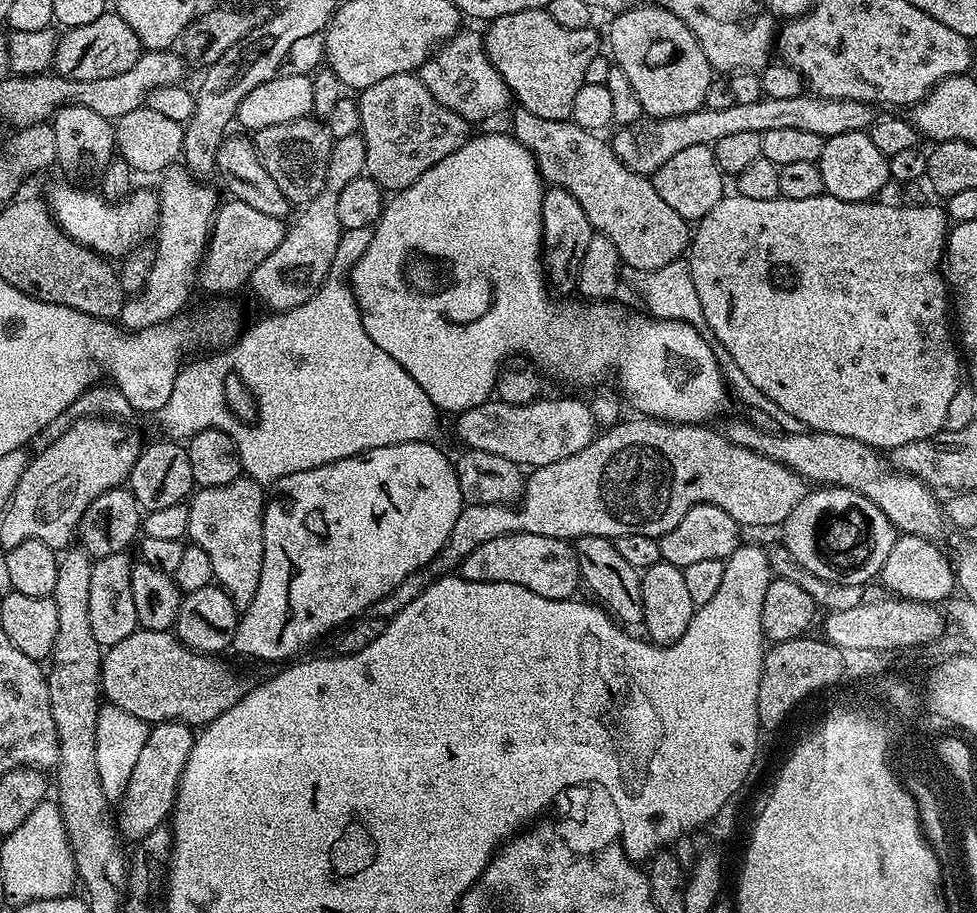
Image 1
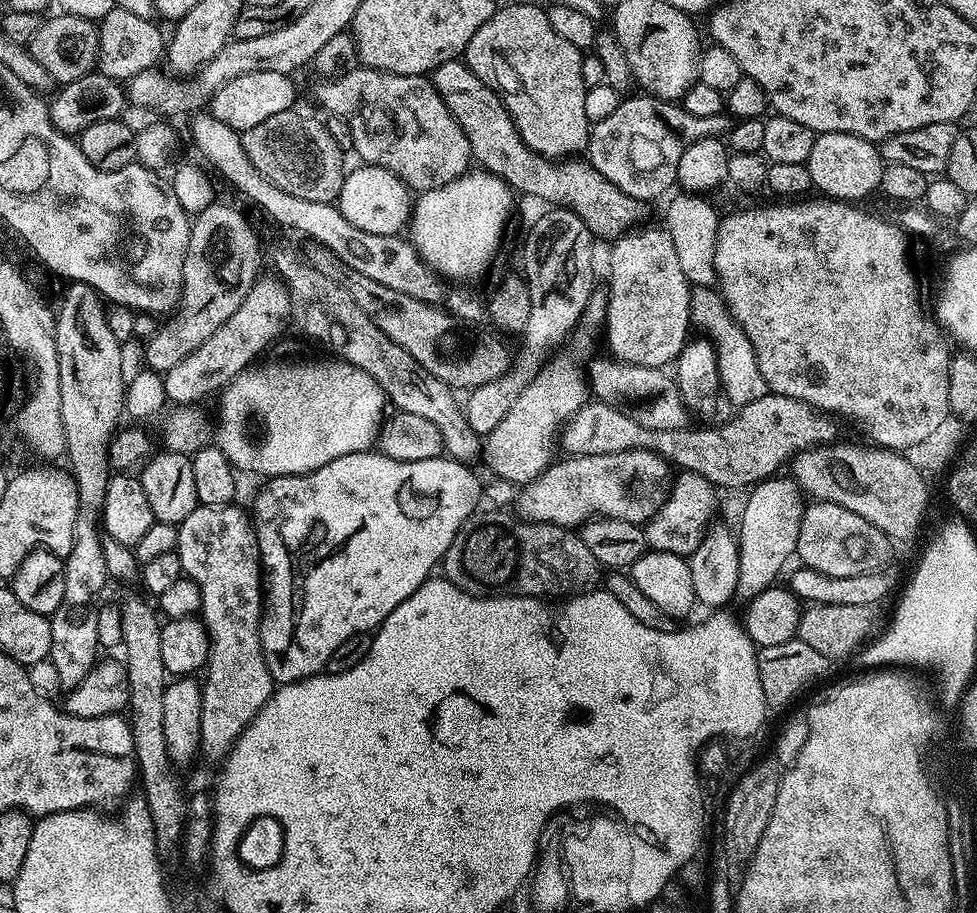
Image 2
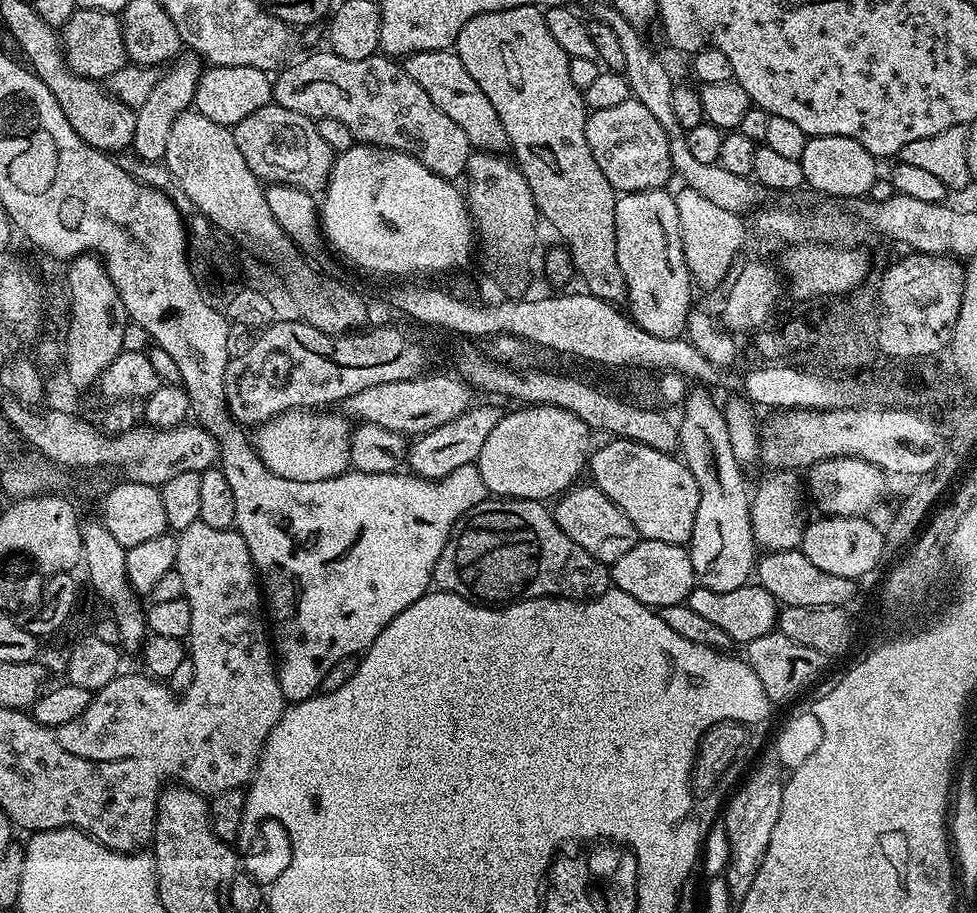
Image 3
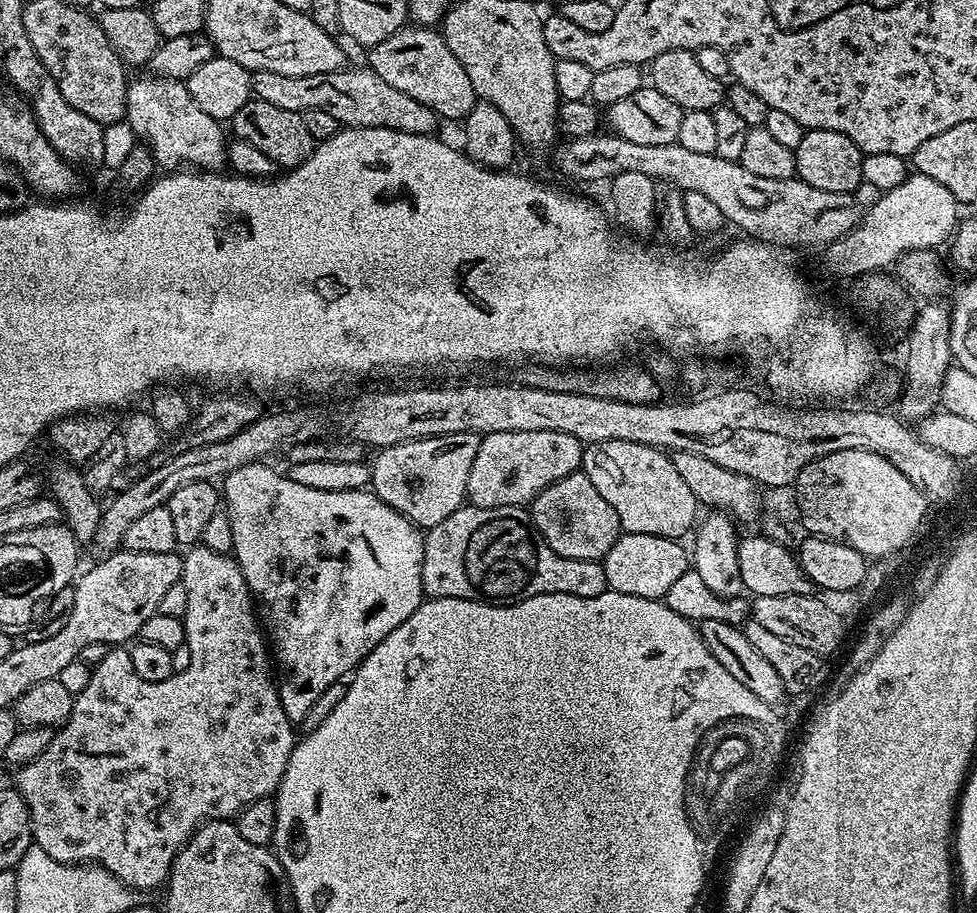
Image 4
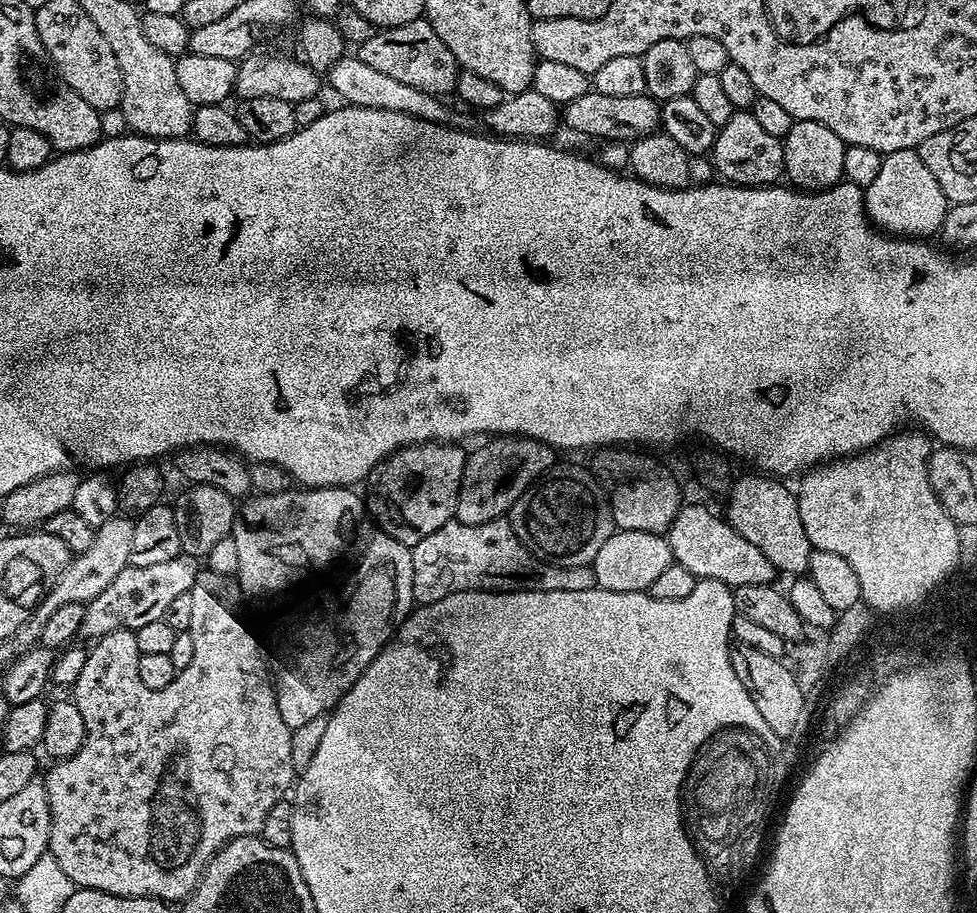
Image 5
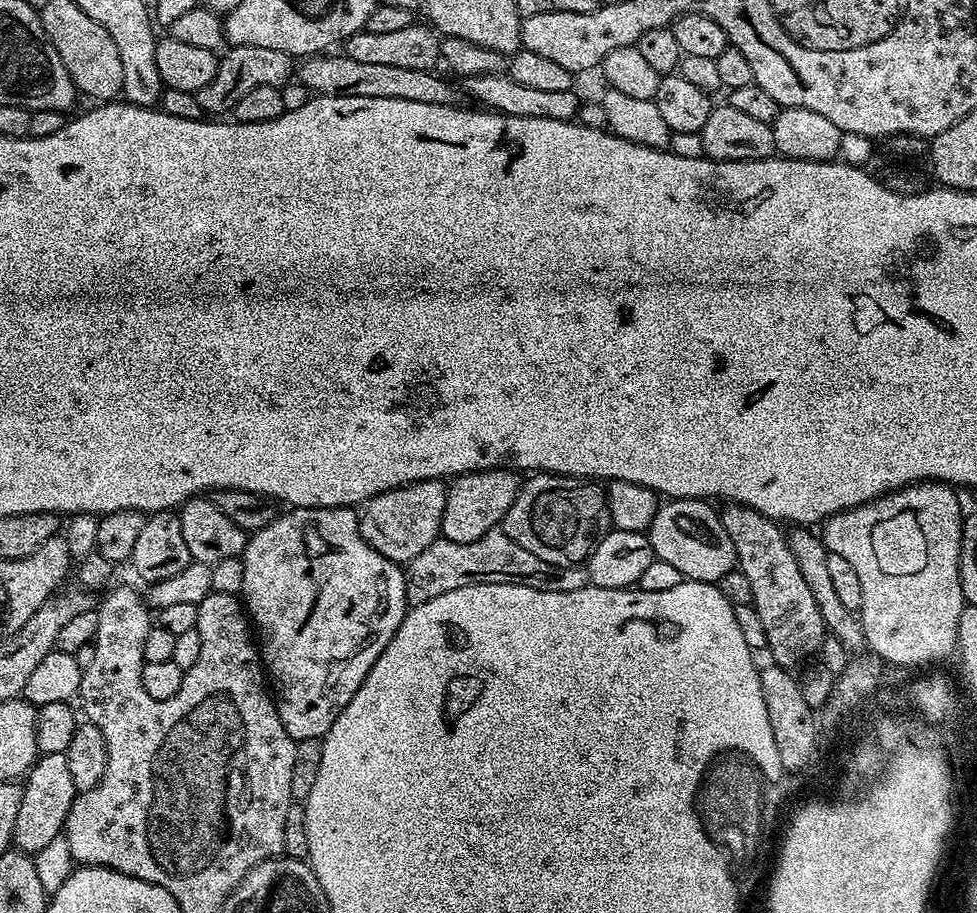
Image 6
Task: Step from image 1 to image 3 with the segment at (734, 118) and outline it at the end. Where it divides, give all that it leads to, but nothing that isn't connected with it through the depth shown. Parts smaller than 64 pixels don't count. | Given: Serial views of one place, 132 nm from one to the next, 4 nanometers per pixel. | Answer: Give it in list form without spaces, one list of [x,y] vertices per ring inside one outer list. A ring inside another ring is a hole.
[[[634,99],[609,106],[607,110],[588,112],[586,142],[594,154],[594,162],[598,162],[598,170],[606,174],[606,182],[620,194],[663,189],[667,180],[673,179],[668,137],[658,118]]]

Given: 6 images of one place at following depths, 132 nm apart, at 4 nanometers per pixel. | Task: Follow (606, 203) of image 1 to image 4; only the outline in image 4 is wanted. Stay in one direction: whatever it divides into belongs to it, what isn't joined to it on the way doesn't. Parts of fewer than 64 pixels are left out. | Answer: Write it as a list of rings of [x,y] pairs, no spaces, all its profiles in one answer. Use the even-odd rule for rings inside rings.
[[[405,26],[399,28],[390,38],[382,38],[372,48],[367,49],[367,67],[383,78],[394,90],[402,90],[402,94],[410,94],[414,102],[422,102],[422,106],[430,106],[437,117],[448,120],[463,121],[465,116],[477,102],[474,85],[462,62],[454,58],[450,46],[446,46],[443,35],[432,26]]]

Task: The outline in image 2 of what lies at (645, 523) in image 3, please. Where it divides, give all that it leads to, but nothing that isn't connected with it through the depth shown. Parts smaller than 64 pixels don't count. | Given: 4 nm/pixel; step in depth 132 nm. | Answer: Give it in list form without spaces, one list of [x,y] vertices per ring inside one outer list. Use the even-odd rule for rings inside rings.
[[[684,472],[681,477],[681,480],[679,477],[675,481],[672,491],[668,493],[668,501],[658,510],[656,517],[648,521],[644,536],[651,551],[669,552],[687,558],[694,550],[698,550],[704,536],[710,531],[718,492],[710,481],[698,474]]]

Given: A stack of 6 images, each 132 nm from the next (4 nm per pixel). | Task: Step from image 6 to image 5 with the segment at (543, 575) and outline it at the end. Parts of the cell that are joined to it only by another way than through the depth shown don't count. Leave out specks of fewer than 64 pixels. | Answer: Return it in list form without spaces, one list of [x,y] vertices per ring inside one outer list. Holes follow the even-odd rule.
[[[453,518],[446,526],[426,534],[422,542],[411,545],[412,598],[417,605],[433,604],[450,594],[459,592],[557,592],[558,590],[590,590],[596,587],[594,570],[590,566],[562,566],[541,560],[532,549],[514,534],[511,523],[501,518],[481,524],[462,524]]]

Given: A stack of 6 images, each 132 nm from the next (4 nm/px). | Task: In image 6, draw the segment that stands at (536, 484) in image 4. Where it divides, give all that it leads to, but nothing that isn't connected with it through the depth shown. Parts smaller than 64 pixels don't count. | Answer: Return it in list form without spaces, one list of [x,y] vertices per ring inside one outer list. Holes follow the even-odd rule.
[[[491,468],[485,472],[467,472],[464,476],[455,477],[448,484],[440,536],[450,542],[474,542],[474,538],[482,538],[482,534],[497,527],[520,489],[522,480],[516,476],[519,475],[511,468]]]

